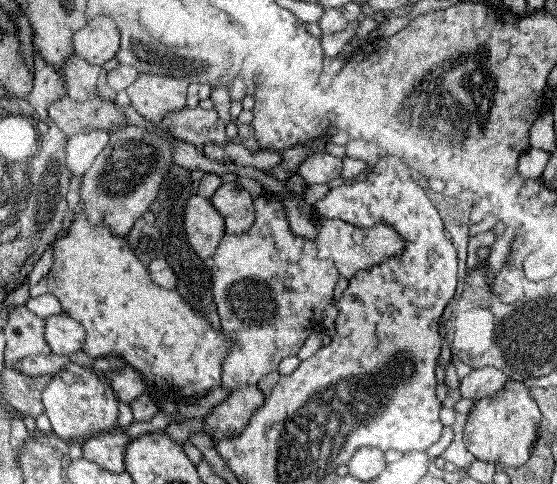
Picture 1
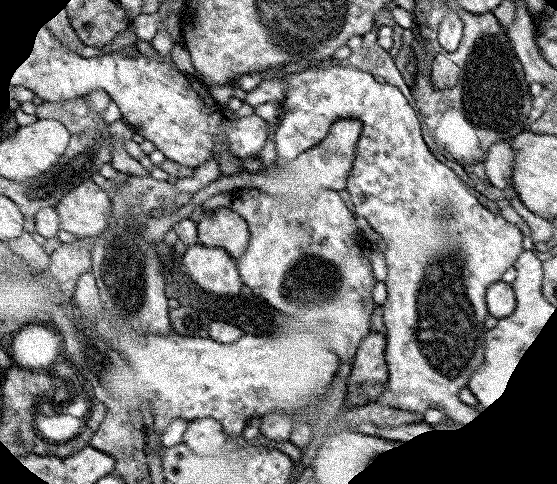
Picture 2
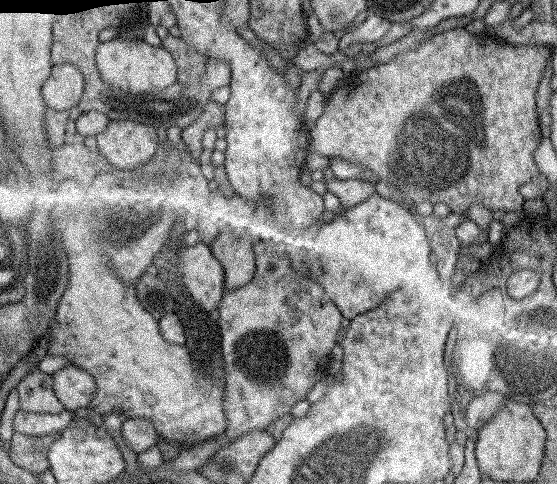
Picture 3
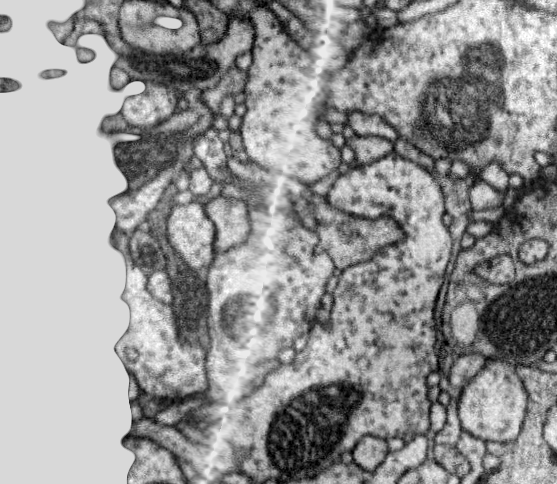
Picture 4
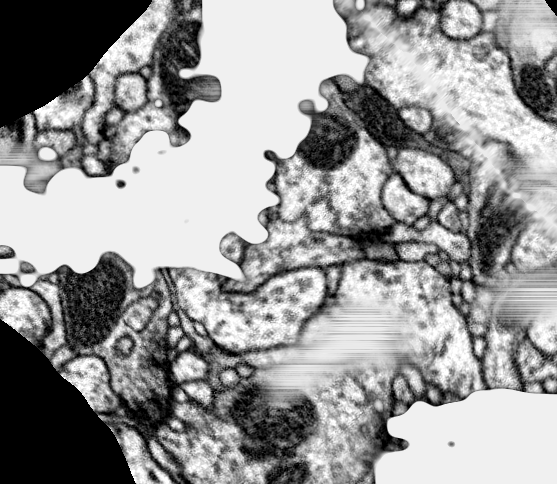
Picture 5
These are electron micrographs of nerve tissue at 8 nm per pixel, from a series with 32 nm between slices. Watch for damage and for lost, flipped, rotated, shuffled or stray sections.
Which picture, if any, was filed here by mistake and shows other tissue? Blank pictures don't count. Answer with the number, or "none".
none

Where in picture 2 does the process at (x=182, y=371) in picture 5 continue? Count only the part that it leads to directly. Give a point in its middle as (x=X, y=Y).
(x=386, y=39)

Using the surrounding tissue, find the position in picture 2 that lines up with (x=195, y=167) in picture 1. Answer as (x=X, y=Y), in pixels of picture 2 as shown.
(x=165, y=230)

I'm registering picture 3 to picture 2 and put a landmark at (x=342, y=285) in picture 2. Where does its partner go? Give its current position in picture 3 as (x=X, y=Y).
(x=278, y=377)

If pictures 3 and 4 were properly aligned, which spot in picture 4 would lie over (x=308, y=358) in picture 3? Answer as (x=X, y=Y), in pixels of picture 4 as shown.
(x=297, y=305)

